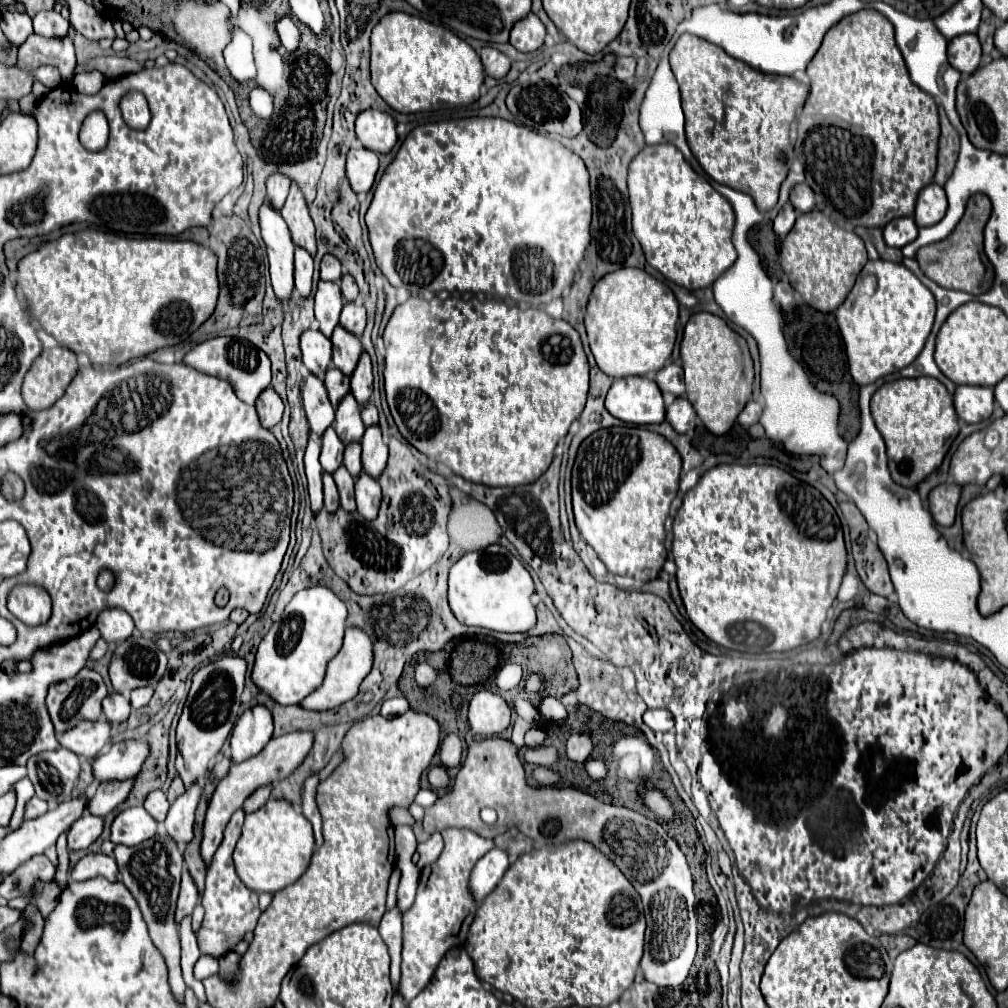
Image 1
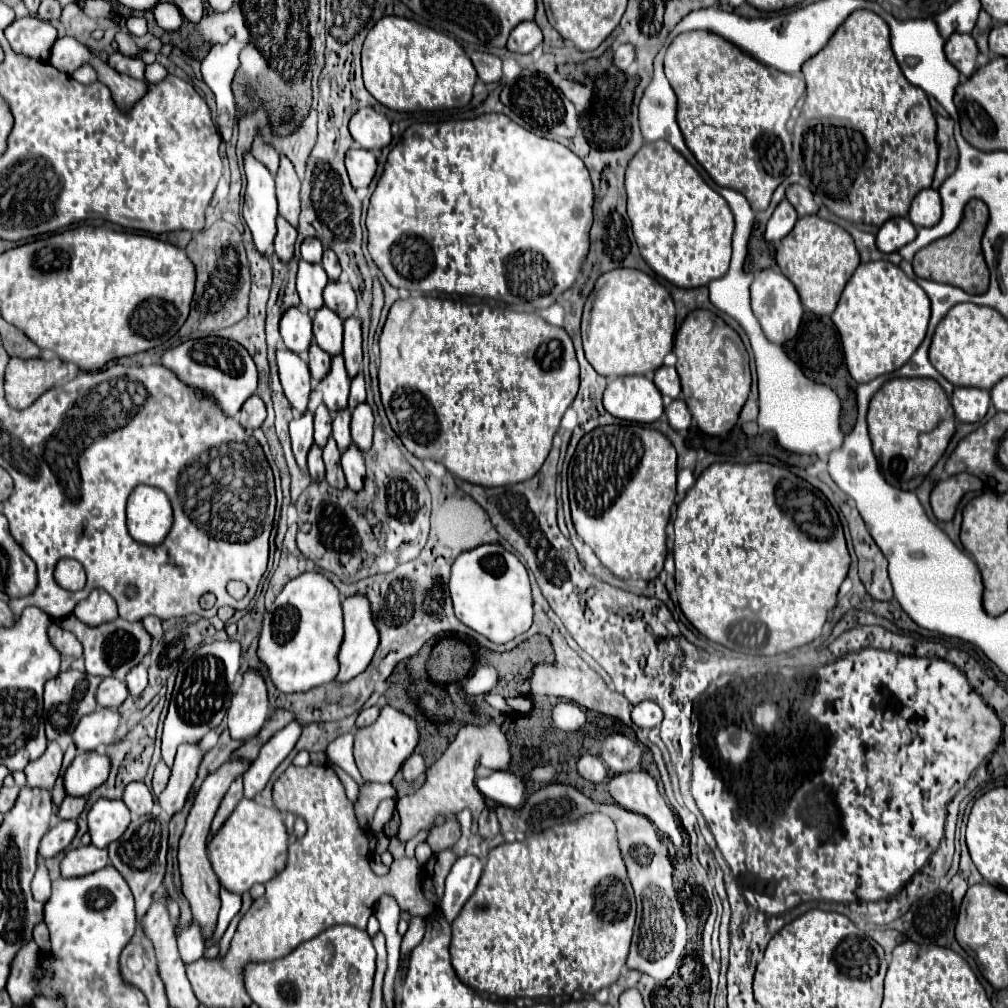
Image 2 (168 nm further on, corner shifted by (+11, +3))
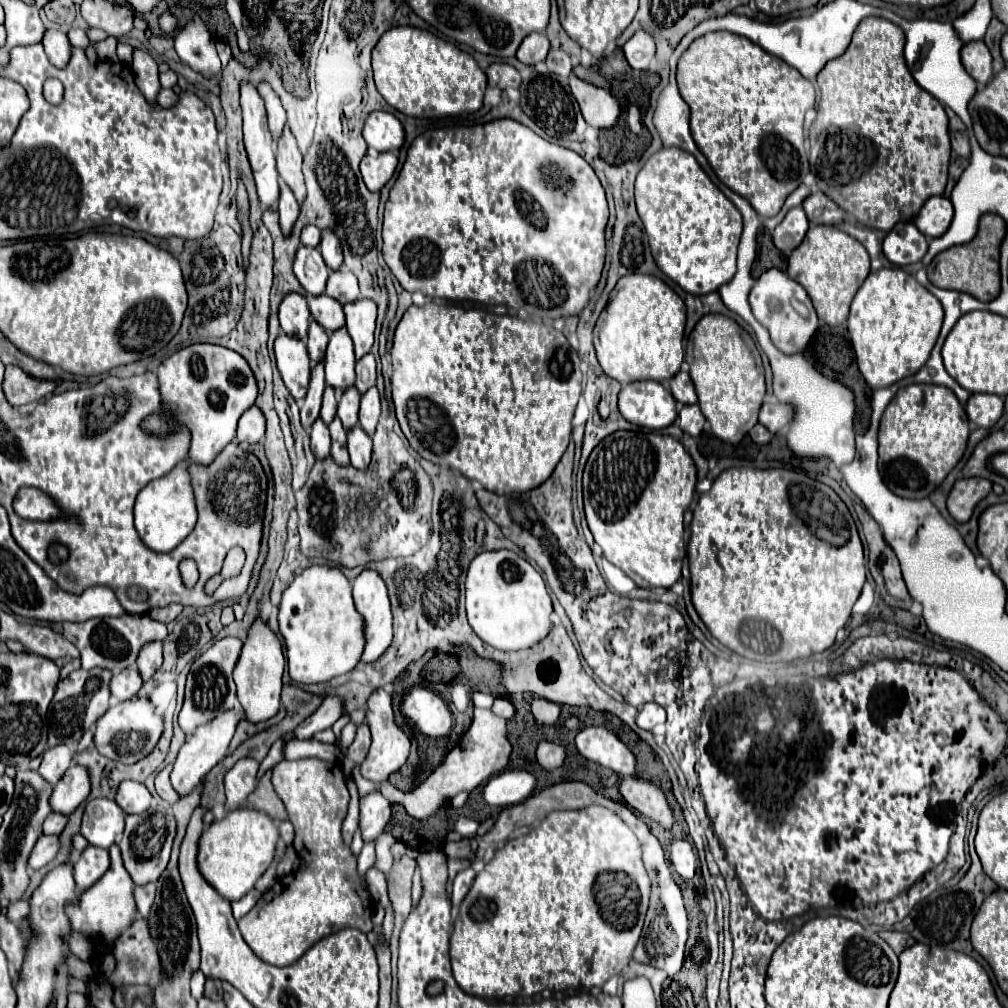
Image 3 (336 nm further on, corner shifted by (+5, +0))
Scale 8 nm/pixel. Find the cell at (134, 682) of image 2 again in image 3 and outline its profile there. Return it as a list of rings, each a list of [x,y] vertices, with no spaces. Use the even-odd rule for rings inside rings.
[[[151,641],[151,643],[143,645],[143,649],[139,651],[137,667],[139,667],[141,675],[143,675],[143,681],[147,681],[161,667],[161,663],[163,663],[161,649],[163,649],[161,641]]]

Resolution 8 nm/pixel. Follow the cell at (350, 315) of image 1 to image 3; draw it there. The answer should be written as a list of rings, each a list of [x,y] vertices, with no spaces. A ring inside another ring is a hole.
[[[341,267],[337,271],[331,271],[329,273],[329,279],[327,279],[325,293],[329,297],[335,297],[341,305],[345,305],[349,301],[355,301],[359,297],[357,277],[347,267]]]

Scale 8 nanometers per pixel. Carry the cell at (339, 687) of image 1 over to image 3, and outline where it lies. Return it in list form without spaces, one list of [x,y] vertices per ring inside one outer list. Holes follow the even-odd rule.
[[[363,569],[353,581],[353,599],[357,611],[365,617],[367,645],[361,661],[377,661],[393,639],[393,615],[385,581],[373,569]]]

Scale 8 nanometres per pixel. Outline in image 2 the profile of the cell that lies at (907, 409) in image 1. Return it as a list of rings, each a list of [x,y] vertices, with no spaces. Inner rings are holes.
[[[891,378],[869,402],[867,412],[873,452],[883,478],[901,490],[915,490],[943,456],[953,432],[955,416],[943,388],[929,378]]]

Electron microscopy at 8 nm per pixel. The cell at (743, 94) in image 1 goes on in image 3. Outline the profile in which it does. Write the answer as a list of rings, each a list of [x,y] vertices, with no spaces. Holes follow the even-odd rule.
[[[713,31],[713,33],[707,33],[703,37],[695,39],[689,45],[689,49],[683,53],[683,57],[679,59],[679,65],[677,65],[677,83],[679,83],[681,97],[691,107],[691,133],[693,133],[693,139],[695,139],[697,147],[701,149],[701,153],[711,163],[711,167],[717,173],[717,177],[729,189],[733,189],[735,193],[739,193],[741,197],[745,197],[753,205],[753,209],[757,211],[757,215],[761,215],[761,217],[775,217],[781,211],[787,195],[791,195],[803,183],[803,177],[809,171],[809,155],[807,155],[807,151],[803,147],[803,141],[805,141],[805,137],[803,137],[803,119],[805,119],[805,113],[815,107],[815,97],[817,95],[815,95],[813,83],[809,79],[805,79],[799,71],[791,69],[785,61],[779,61],[779,57],[769,55],[767,51],[763,51],[753,41],[749,41],[749,39],[741,37],[741,35],[733,35],[729,31]]]

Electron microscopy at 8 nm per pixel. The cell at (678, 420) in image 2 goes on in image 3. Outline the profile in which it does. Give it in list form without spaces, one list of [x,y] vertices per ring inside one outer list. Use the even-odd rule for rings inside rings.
[[[685,405],[681,411],[679,411],[679,425],[685,433],[689,435],[701,435],[703,431],[703,425],[705,425],[705,417],[699,409],[699,405]]]

